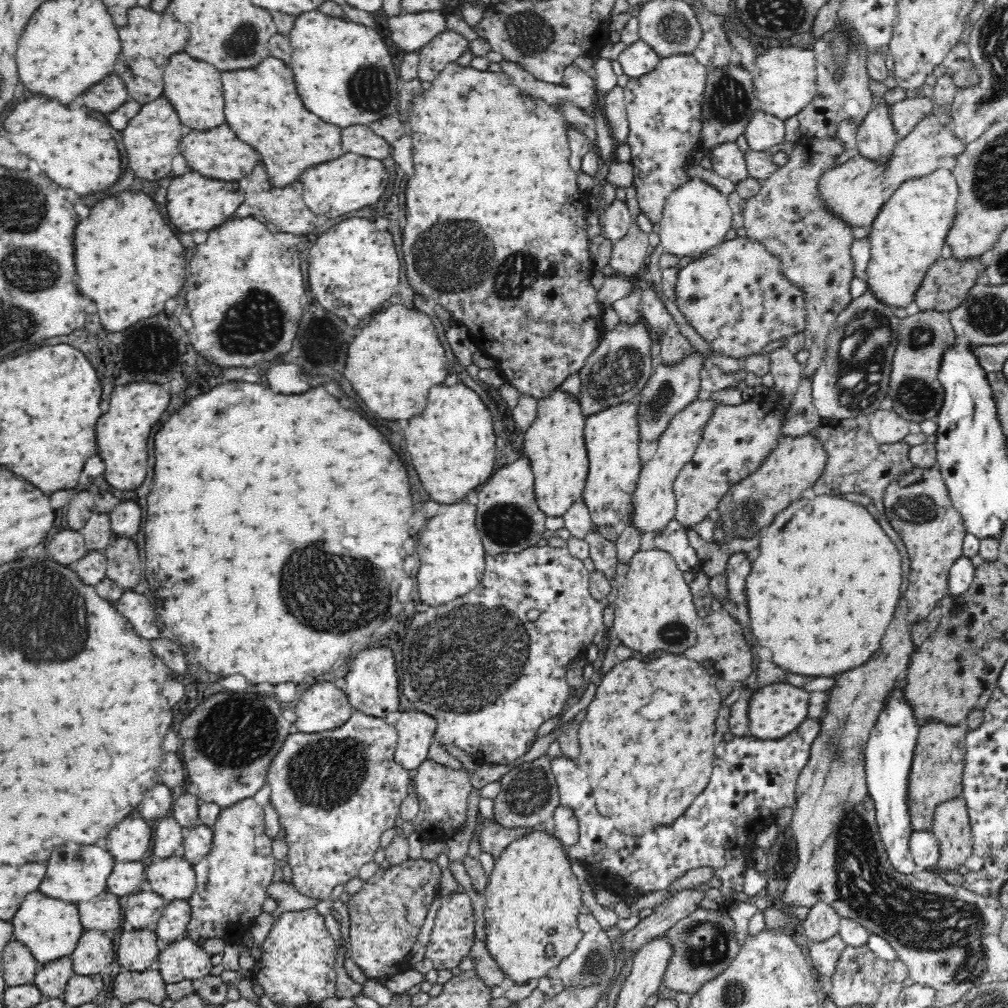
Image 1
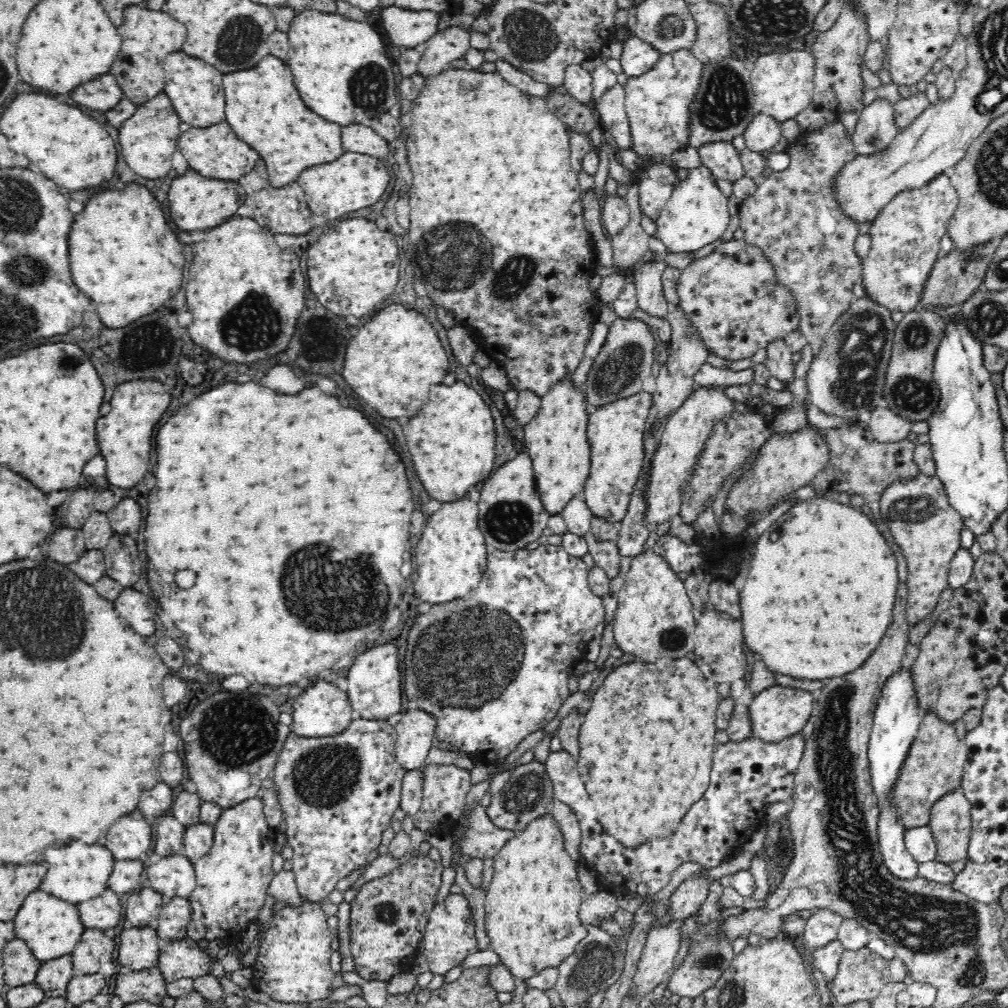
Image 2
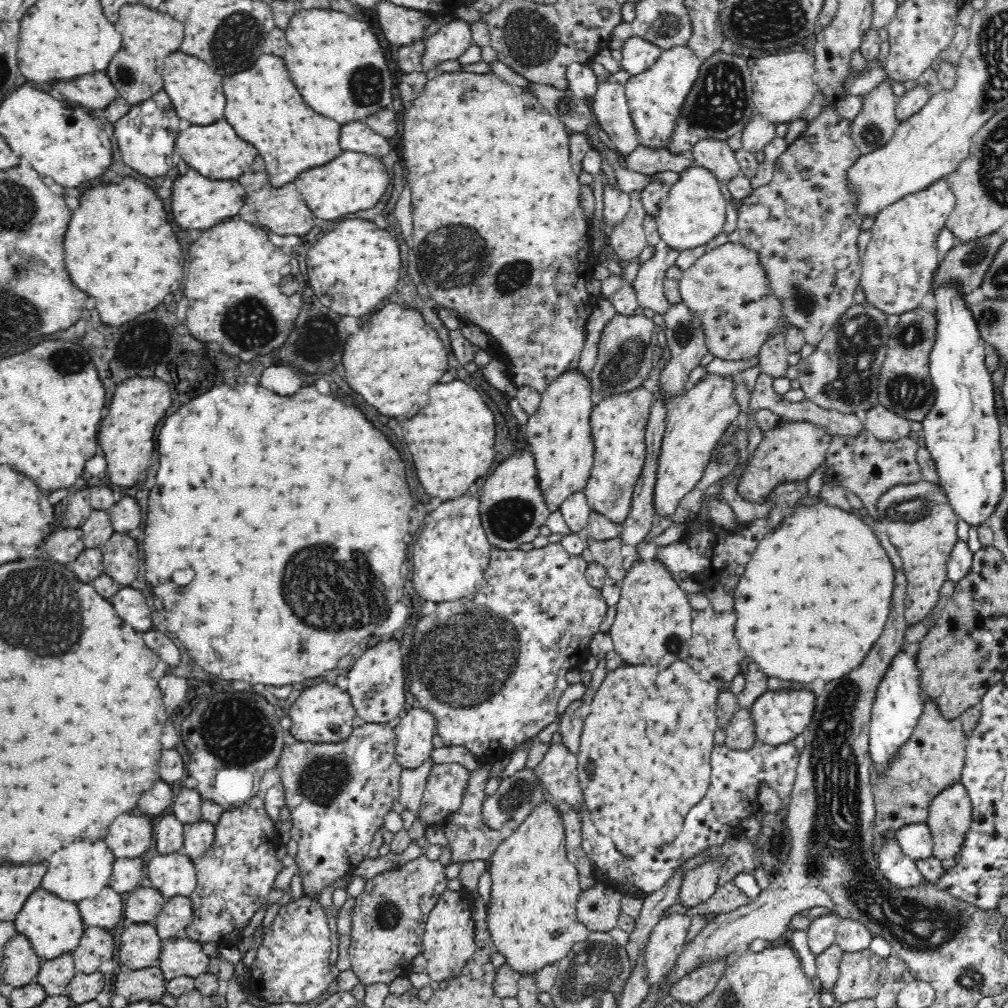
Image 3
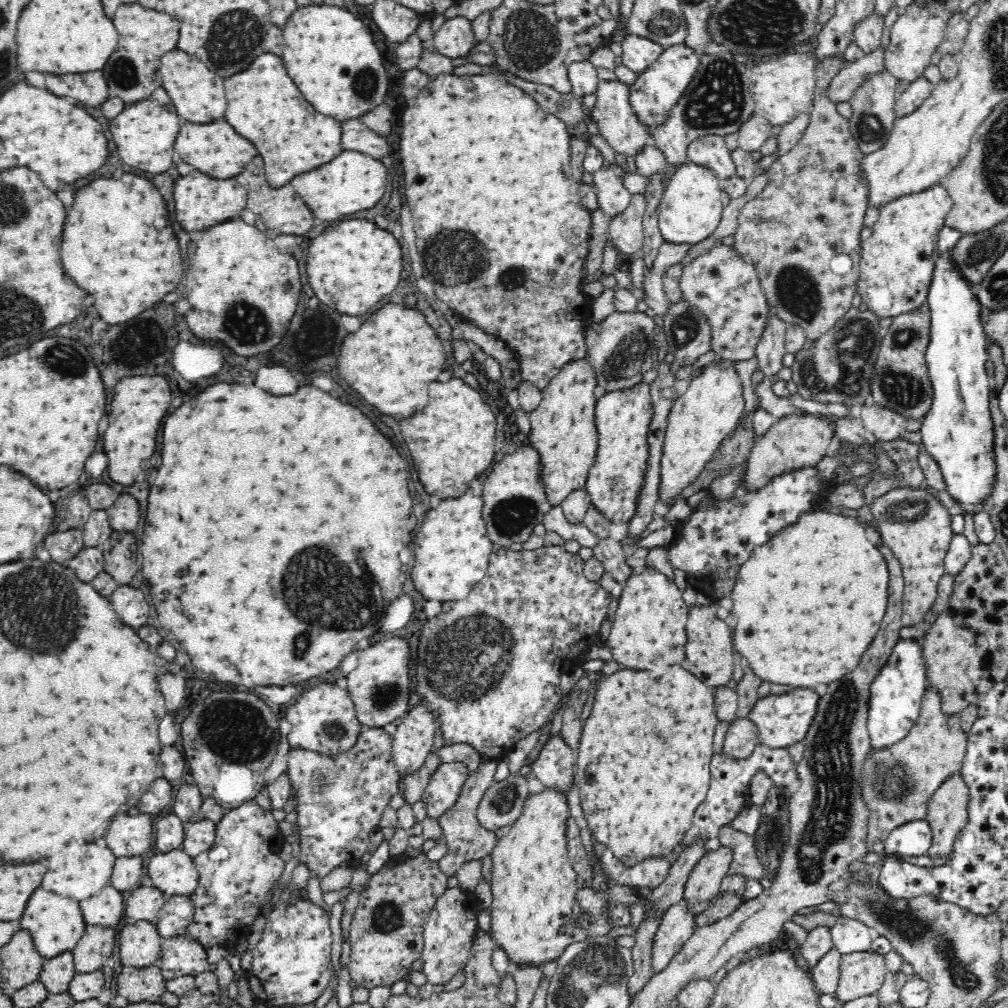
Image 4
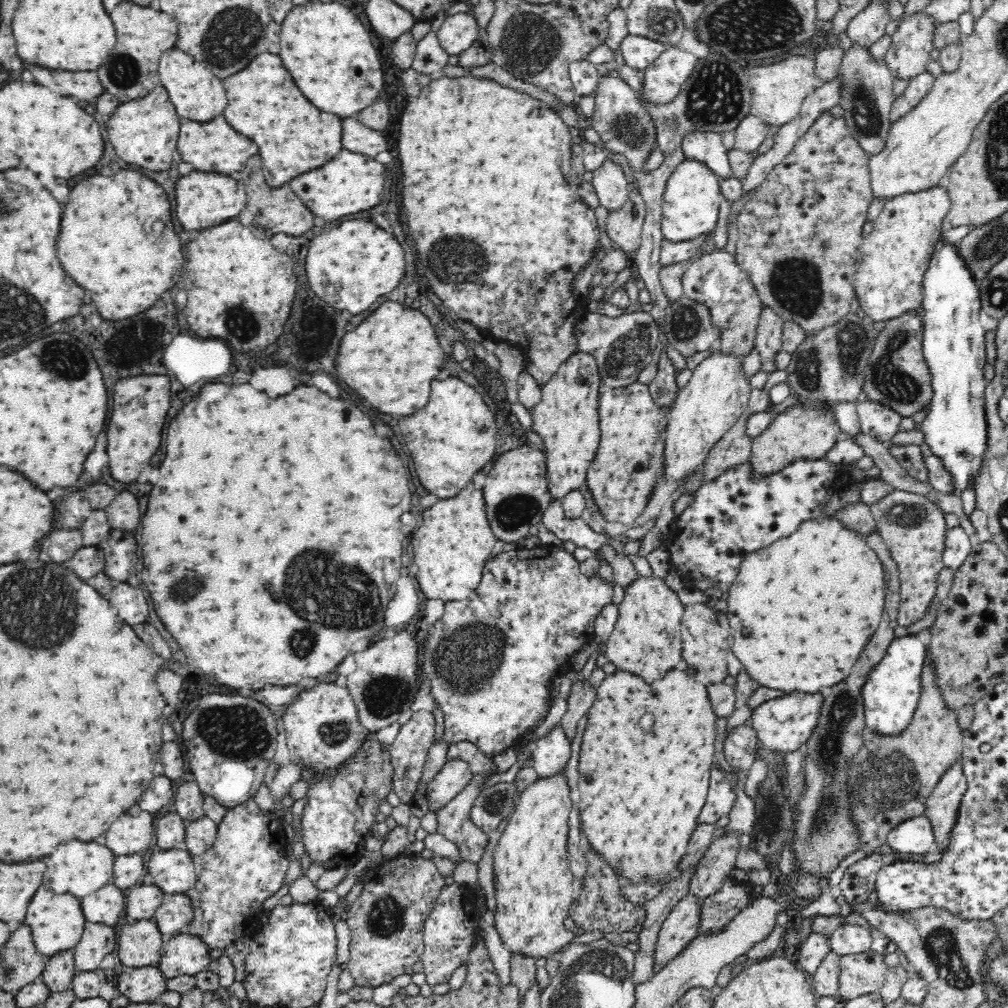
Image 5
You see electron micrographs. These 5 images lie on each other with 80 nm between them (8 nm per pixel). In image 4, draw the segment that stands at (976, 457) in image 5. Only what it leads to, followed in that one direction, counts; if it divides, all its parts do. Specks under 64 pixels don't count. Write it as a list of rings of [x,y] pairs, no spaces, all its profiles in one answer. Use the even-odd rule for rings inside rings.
[[[940,255],[927,297],[931,326],[926,362],[933,401],[922,420],[920,431],[926,452],[940,469],[944,491],[957,505],[955,512],[963,516],[976,516],[984,512],[984,504],[992,496],[998,482],[994,450],[996,434],[990,414],[993,381],[986,370],[988,342],[979,319],[980,303],[974,296],[968,281],[957,273],[951,257]]]

